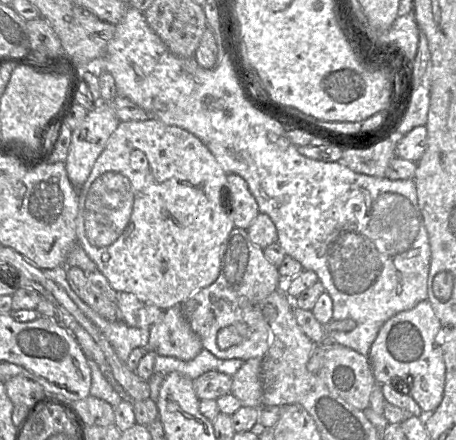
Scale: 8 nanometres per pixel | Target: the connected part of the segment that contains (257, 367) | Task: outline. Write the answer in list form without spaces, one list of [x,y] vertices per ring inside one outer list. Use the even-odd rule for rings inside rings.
[[[258,358],[245,361],[232,376],[230,393],[241,402],[243,407],[262,406],[261,361],[262,359]]]

